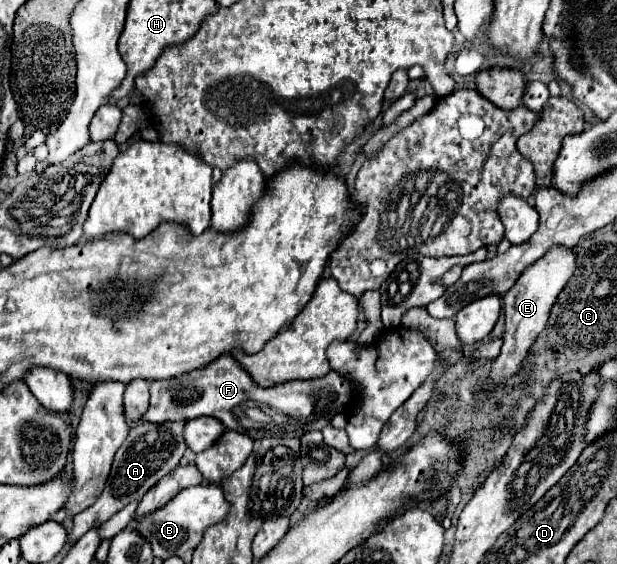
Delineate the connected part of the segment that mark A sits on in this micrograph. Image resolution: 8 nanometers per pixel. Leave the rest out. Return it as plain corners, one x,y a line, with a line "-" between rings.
141,421
139,425
131,427
127,439
115,453
113,467
111,467
103,493
91,507
87,507
87,511
73,517
73,529
67,535
69,545
77,543
89,529
101,527
125,505
139,501
161,477
165,477
171,469
175,469
175,465
179,465
179,459
183,457
183,453
187,449
187,445
183,443
183,427
185,427
185,421
183,423
163,423
163,425
153,425
153,423

